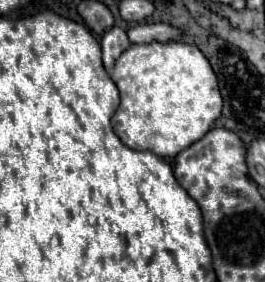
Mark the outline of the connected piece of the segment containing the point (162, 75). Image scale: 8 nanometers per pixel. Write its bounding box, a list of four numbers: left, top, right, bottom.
[111,42,221,158]

